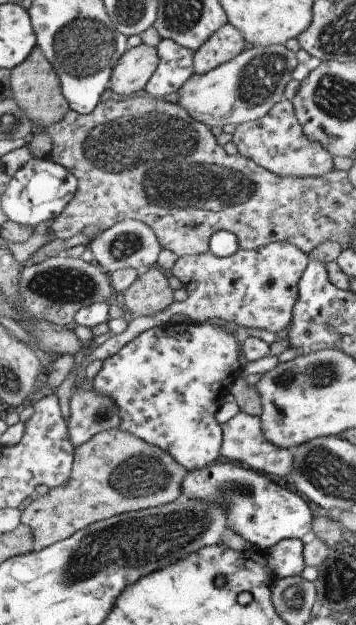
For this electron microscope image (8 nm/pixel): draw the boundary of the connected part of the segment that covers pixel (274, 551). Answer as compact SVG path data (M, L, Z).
M284 539L269 550L269 565L277 572L279 579L296 576L304 570L307 565L303 555L305 541Z

